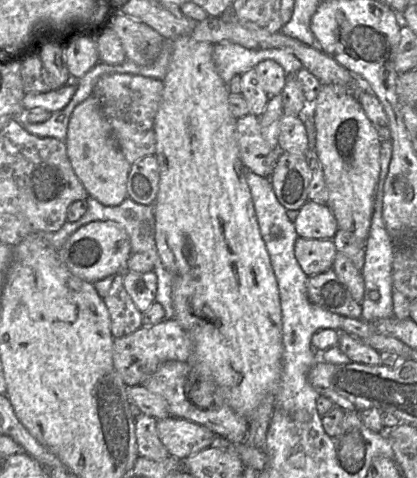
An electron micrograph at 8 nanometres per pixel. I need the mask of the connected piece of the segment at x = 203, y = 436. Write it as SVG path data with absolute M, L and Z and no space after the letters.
M173 416L157 420L156 430L170 455L181 461L210 447L216 437L203 425Z

